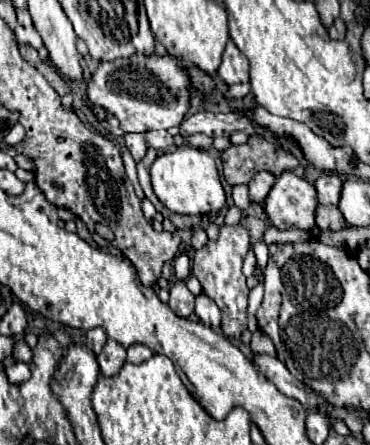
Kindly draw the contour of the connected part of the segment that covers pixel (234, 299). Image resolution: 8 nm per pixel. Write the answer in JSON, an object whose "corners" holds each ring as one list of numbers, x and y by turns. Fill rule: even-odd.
{"corners":[[222,225,216,241,208,241,204,249,196,251,192,261,192,275,200,281,202,293,208,295,222,311,222,331,226,337,240,337,248,327,248,287,246,277,242,273,242,263,250,245,250,233,244,225]]}

